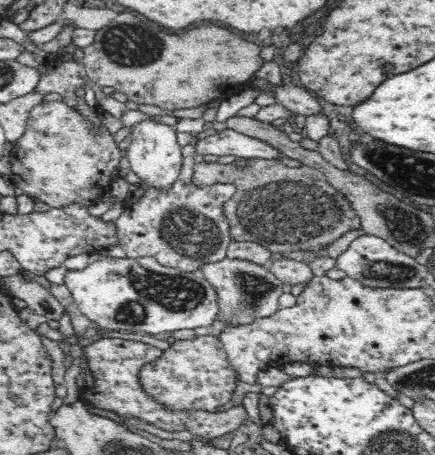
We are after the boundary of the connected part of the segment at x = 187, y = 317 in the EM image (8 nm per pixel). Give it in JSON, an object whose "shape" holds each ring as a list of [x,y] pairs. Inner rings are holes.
{"shape":[[[102,255],[81,270],[67,270],[64,283],[72,294],[78,309],[103,331],[135,332],[156,335],[180,329],[211,327],[219,314],[216,288],[200,269],[192,272],[164,267],[154,258],[116,258]]]}

